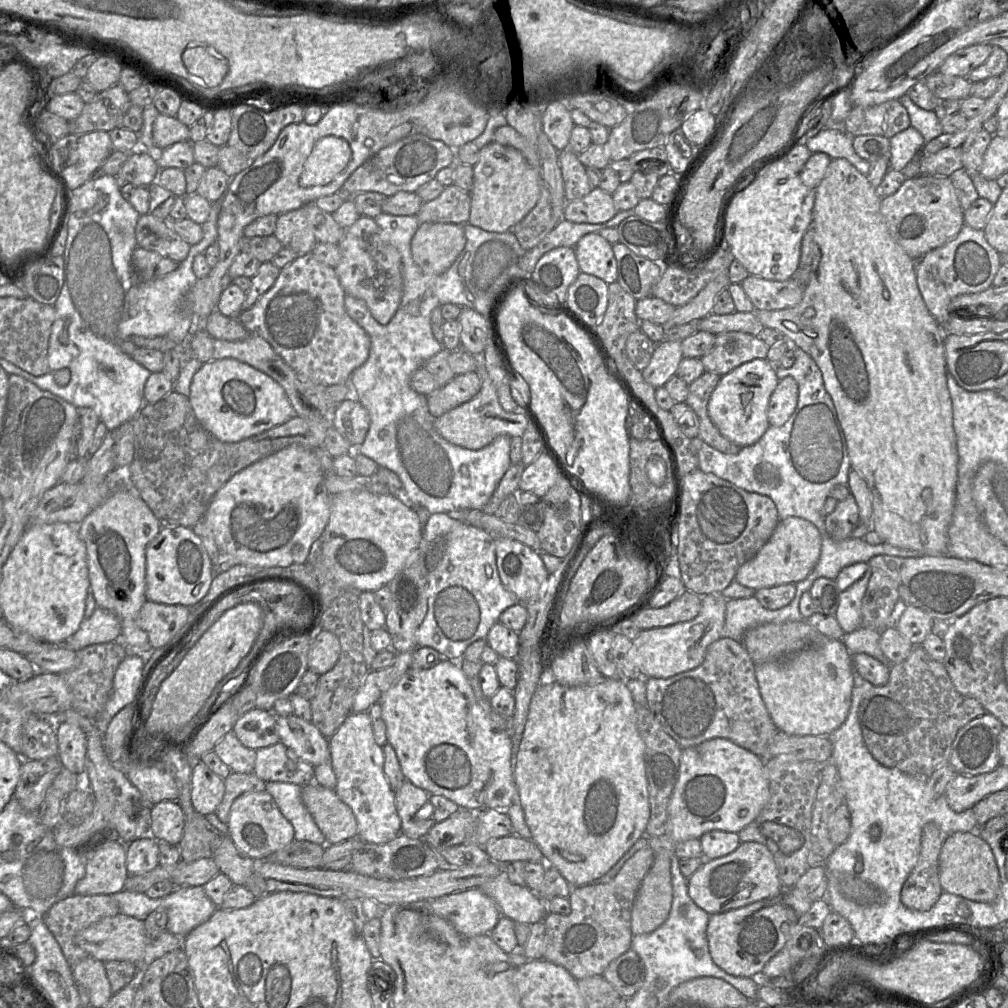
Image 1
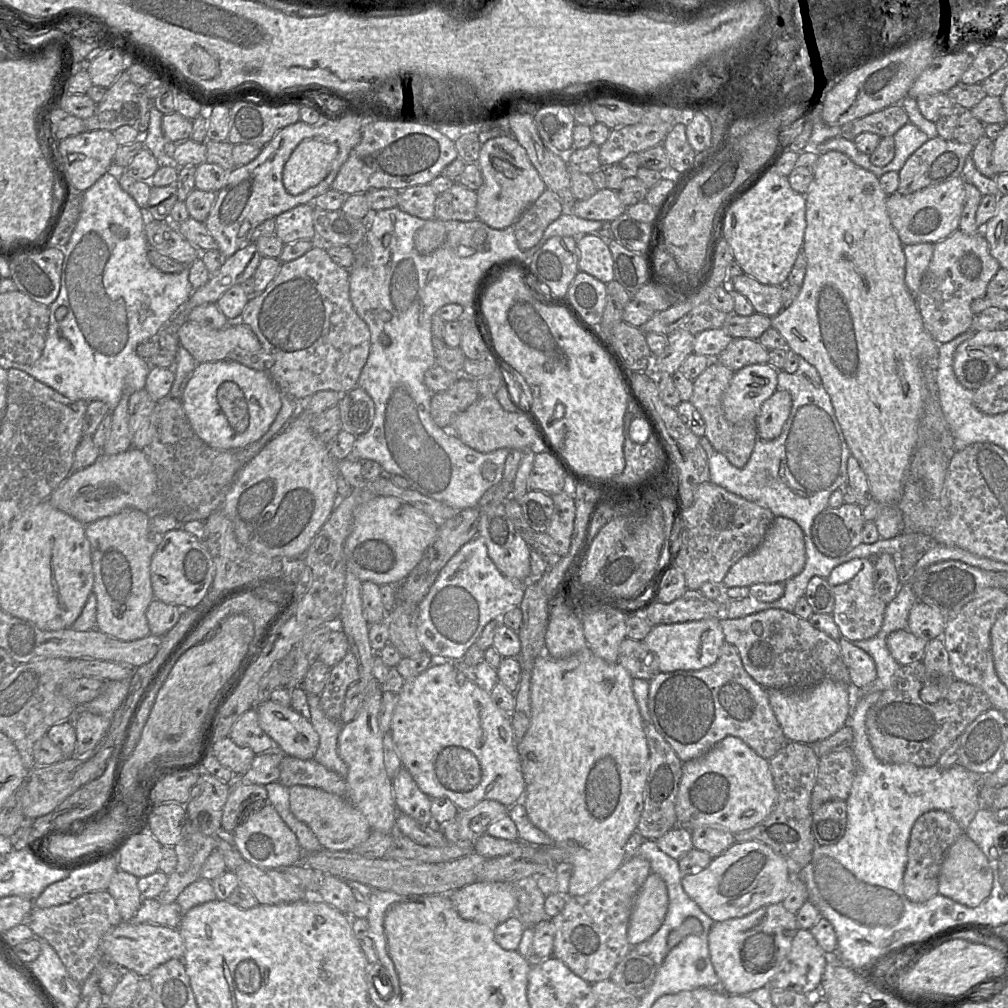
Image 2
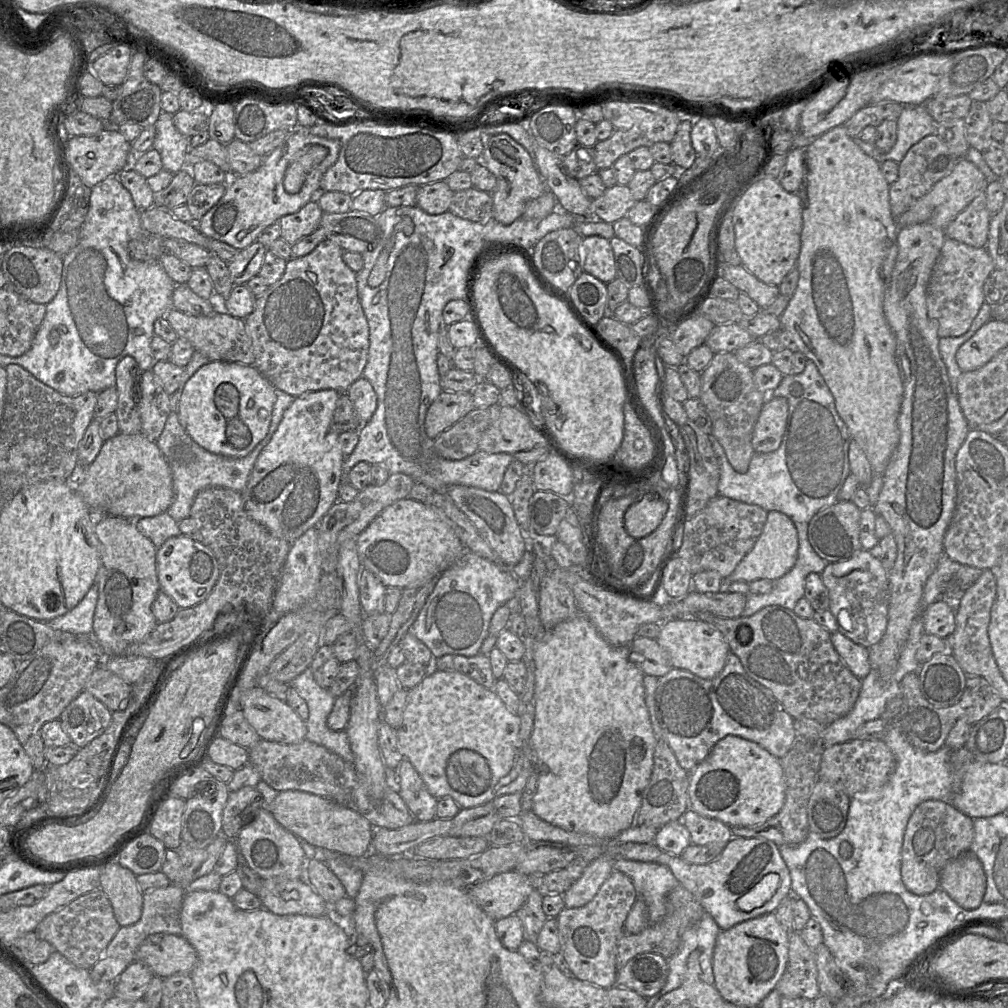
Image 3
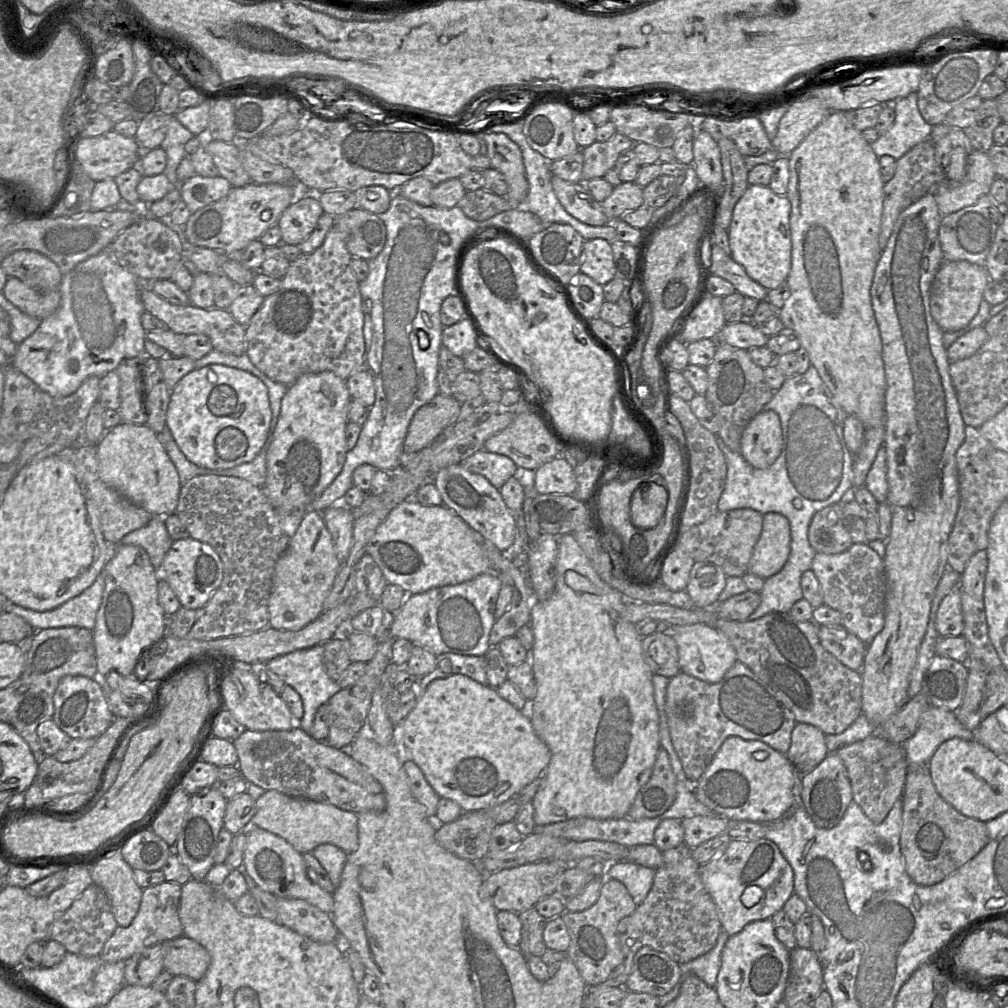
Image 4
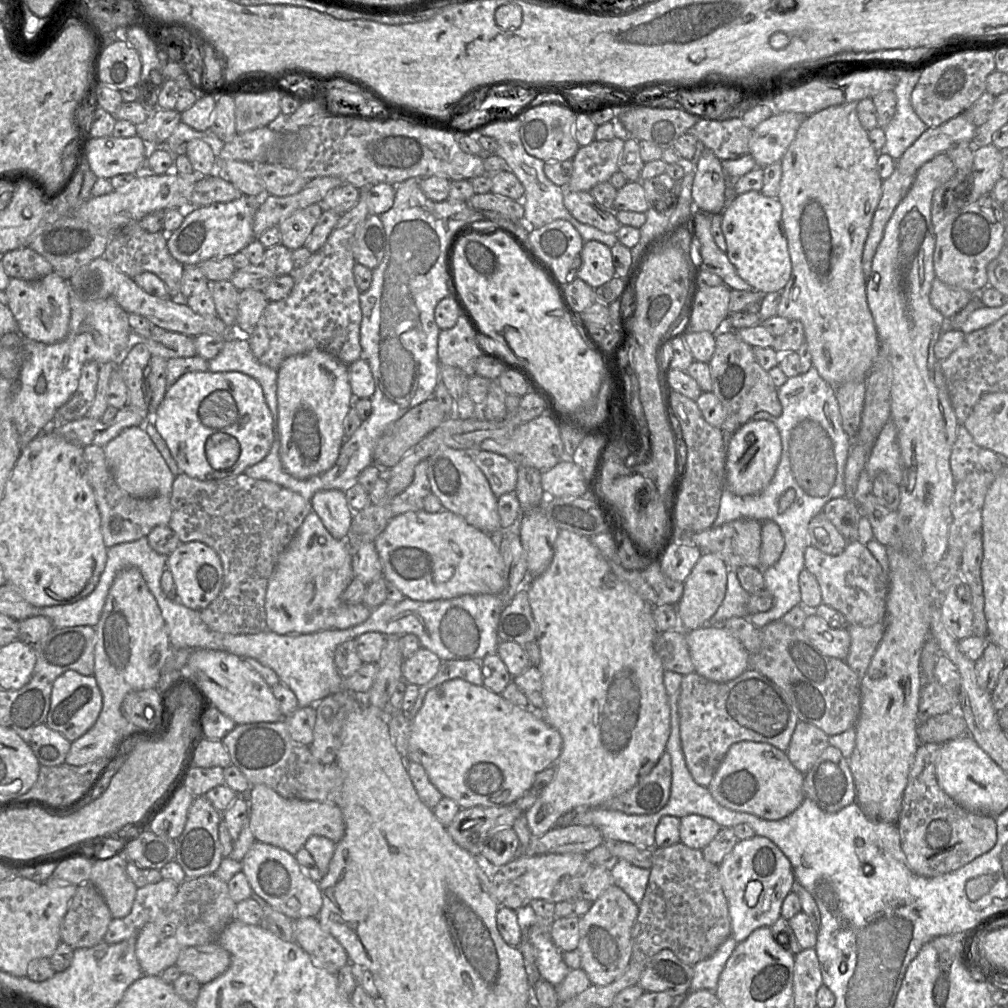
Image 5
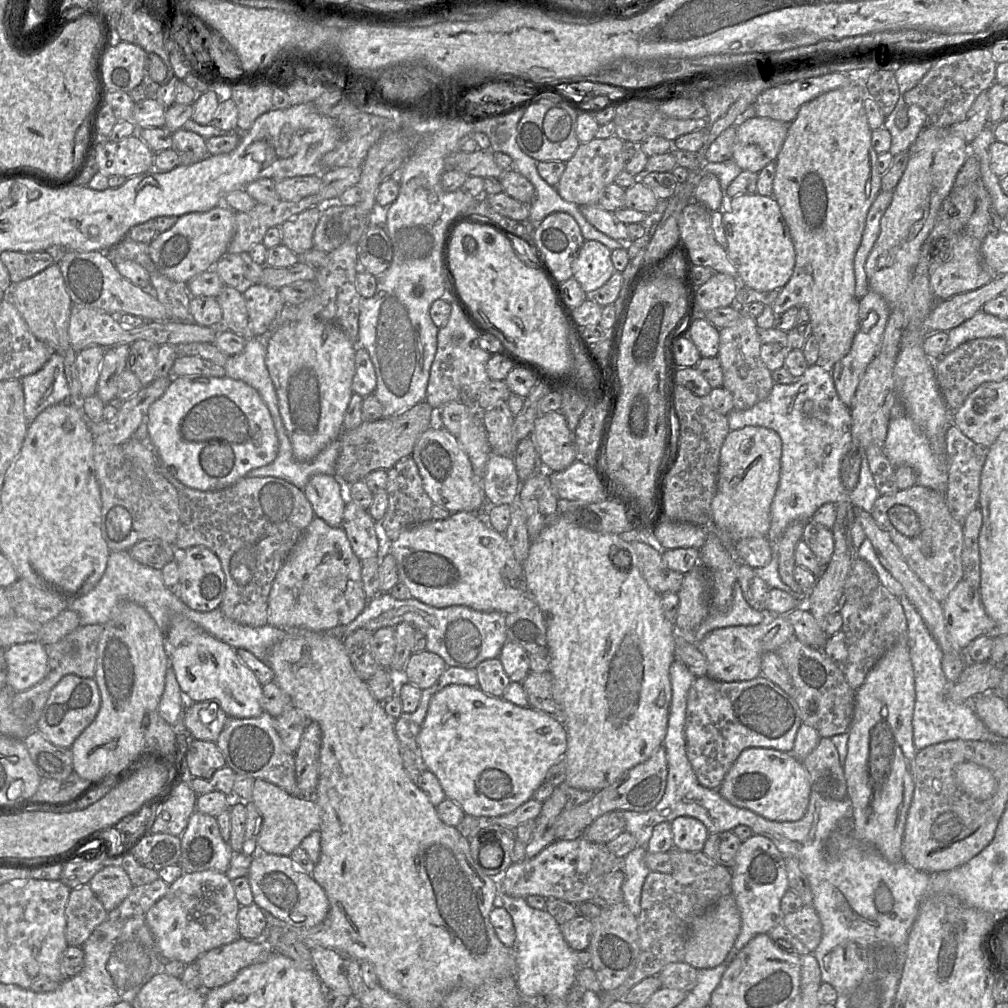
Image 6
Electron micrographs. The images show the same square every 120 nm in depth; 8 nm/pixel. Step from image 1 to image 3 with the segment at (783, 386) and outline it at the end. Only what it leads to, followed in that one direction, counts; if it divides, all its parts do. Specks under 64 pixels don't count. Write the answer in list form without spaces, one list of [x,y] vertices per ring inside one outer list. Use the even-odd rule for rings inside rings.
[[[766,398],[752,433],[754,452],[770,453],[779,448],[785,432],[787,416],[786,398]]]

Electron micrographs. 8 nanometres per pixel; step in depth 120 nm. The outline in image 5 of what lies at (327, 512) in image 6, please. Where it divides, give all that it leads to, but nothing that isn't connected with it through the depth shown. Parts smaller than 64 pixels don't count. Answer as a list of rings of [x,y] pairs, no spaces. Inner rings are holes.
[[[338,489],[320,490],[310,500],[330,534],[338,540],[346,540],[354,512],[348,504],[346,493]]]

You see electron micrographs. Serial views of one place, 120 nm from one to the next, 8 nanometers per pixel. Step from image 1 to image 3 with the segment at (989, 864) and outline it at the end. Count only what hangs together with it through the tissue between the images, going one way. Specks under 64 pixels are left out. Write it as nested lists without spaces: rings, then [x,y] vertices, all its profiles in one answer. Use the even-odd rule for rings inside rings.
[[[968,850],[949,861],[940,872],[939,888],[966,910],[979,907],[986,890],[986,875],[977,855]]]

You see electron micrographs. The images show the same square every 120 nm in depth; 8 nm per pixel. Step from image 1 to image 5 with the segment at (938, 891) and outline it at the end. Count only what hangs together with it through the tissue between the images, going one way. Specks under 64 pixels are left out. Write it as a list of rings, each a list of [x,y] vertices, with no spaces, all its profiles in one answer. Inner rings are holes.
[[[939,743],[919,745],[897,822],[907,863],[916,874],[924,877],[955,871],[990,851],[997,841],[996,817],[964,809],[938,784],[936,761],[941,746]]]

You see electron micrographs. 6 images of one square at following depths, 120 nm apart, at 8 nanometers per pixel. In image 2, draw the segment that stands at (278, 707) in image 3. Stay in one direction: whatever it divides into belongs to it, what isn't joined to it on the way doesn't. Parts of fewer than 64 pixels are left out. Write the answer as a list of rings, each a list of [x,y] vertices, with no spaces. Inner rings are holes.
[[[272,700],[259,703],[256,710],[261,728],[285,754],[313,759],[319,746],[319,735],[309,719],[290,706]]]

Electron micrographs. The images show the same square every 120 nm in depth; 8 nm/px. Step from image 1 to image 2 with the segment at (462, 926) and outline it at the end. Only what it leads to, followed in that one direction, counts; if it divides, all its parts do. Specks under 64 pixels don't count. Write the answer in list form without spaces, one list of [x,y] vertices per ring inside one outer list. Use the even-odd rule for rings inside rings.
[[[476,881],[449,896],[463,919],[490,928],[515,915],[518,902],[514,883],[505,882]]]

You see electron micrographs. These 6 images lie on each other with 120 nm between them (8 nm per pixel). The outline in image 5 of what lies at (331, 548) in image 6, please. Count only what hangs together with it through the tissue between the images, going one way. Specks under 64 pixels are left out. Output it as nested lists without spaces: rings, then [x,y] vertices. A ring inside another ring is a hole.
[[[312,510],[279,556],[269,578],[265,597],[267,629],[280,634],[310,634],[329,629],[348,629],[366,621],[372,609],[363,603],[346,604],[342,594],[354,578],[352,555],[346,541],[334,538]]]

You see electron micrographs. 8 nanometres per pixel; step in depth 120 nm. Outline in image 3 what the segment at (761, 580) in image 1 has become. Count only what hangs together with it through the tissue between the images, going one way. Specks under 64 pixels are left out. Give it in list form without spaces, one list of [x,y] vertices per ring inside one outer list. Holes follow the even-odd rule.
[[[768,511],[764,528],[753,548],[738,563],[734,571],[724,578],[724,585],[733,582],[750,583],[759,579],[777,580],[789,572],[798,556],[798,533],[792,520],[782,512]]]

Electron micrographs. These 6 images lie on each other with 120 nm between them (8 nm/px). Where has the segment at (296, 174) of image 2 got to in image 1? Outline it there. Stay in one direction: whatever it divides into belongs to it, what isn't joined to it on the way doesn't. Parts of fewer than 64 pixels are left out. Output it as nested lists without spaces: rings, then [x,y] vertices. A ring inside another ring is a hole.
[[[340,137],[319,139],[307,157],[298,184],[301,187],[324,186],[341,173],[352,157],[349,143]]]

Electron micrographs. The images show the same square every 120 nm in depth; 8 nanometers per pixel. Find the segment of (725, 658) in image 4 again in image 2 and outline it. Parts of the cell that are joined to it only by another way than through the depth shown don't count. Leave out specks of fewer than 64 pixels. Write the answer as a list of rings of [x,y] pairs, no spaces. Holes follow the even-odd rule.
[[[709,618],[684,623],[656,625],[643,642],[656,655],[660,672],[701,670],[717,661],[720,649],[725,643],[720,619]]]

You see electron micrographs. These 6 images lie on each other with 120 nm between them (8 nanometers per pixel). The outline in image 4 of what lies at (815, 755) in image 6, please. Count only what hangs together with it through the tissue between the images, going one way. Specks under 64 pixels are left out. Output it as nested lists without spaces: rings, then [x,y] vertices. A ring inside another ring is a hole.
[[[835,752],[829,753],[811,772],[802,775],[801,783],[800,804],[814,824],[822,829],[835,827],[853,801],[850,779],[839,756]]]

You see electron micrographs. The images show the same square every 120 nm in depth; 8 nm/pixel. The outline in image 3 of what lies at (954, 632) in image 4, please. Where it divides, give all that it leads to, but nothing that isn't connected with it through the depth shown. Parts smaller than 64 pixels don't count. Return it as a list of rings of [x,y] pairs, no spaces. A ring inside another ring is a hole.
[[[942,597],[924,609],[922,621],[926,634],[947,638],[956,627],[954,605]]]

